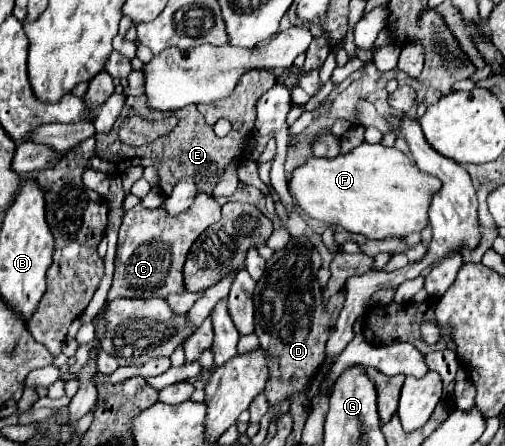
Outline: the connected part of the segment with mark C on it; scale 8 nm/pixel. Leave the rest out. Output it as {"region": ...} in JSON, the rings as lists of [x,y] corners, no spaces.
{"region":[[[199,193],[195,197],[195,203],[183,211],[177,217],[167,217],[163,209],[147,209],[143,205],[135,205],[129,209],[123,217],[123,225],[119,229],[119,243],[117,243],[117,255],[115,255],[115,275],[113,285],[109,289],[109,301],[119,297],[167,297],[171,293],[185,293],[183,285],[183,265],[187,259],[187,253],[193,245],[193,241],[215,221],[221,217],[221,205],[205,193]]]}

